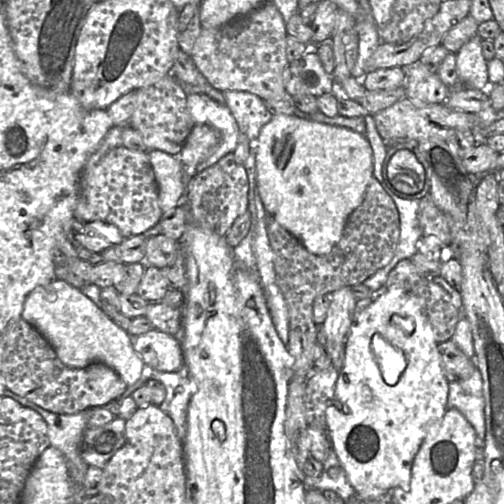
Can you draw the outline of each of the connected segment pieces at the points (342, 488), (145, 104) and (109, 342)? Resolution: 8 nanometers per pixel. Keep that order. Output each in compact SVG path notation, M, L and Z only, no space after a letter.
M331 443L329 448L329 455L323 463L323 471L319 476L319 480L316 483L315 488L321 492L324 490L332 490L337 493L345 501L345 503L356 494L355 489L351 486L347 479L345 470L342 467L334 449L331 447Z
M172 74L136 90L135 109L129 124L141 134L147 151L160 150L172 156L180 153L195 126L187 108L186 93Z
M54 279L32 290L24 301L21 316L40 332L68 367L84 368L94 362L101 362L114 369L127 386L133 385L146 367L133 349L133 337L116 325L80 289L64 280Z

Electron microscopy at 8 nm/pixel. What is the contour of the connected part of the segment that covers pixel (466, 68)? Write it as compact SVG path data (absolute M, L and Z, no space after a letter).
M476 34L456 53L456 67L461 82L466 88L482 89L488 82L487 61L482 55L482 38Z

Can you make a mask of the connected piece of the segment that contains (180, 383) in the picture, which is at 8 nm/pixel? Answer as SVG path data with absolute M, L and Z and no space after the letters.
M186 365L176 372L162 372L147 368L149 378L161 382L166 389L166 397L159 407L172 419L177 437L184 441L187 431L187 409L195 391L195 382L190 380Z

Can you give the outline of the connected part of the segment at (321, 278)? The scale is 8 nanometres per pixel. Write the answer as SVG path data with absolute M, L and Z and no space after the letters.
M372 176L362 203L349 216L342 236L333 249L326 255L318 256L309 252L291 233L283 228L268 214L267 232L275 255L276 282L288 306L289 341L288 352L292 357L294 376L309 377L315 369L317 357L316 323L313 317L313 303L317 296L332 293L345 286L363 283L368 277L387 265L393 258L400 236L398 209L379 181Z

